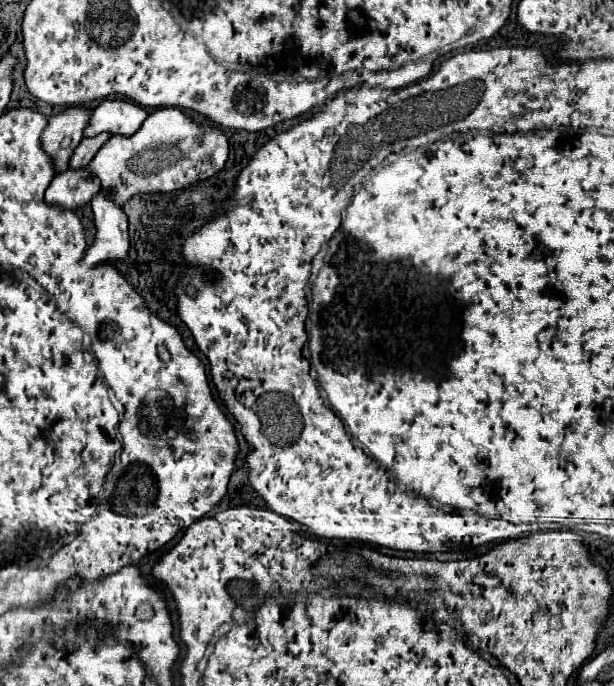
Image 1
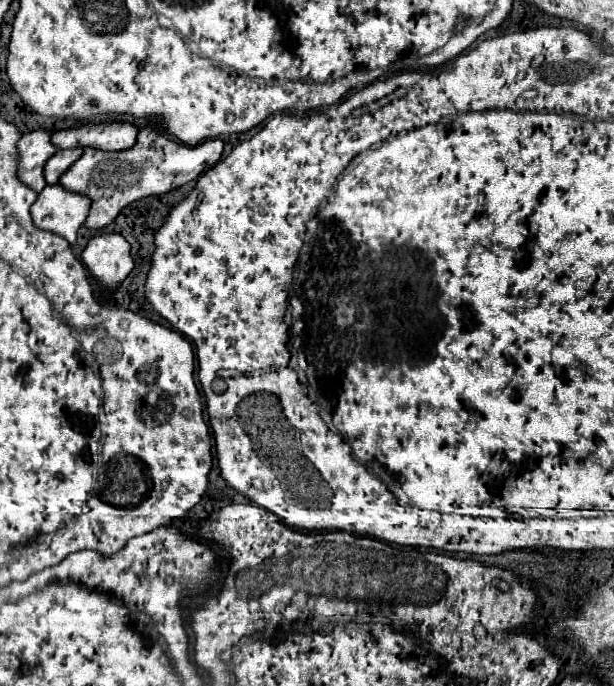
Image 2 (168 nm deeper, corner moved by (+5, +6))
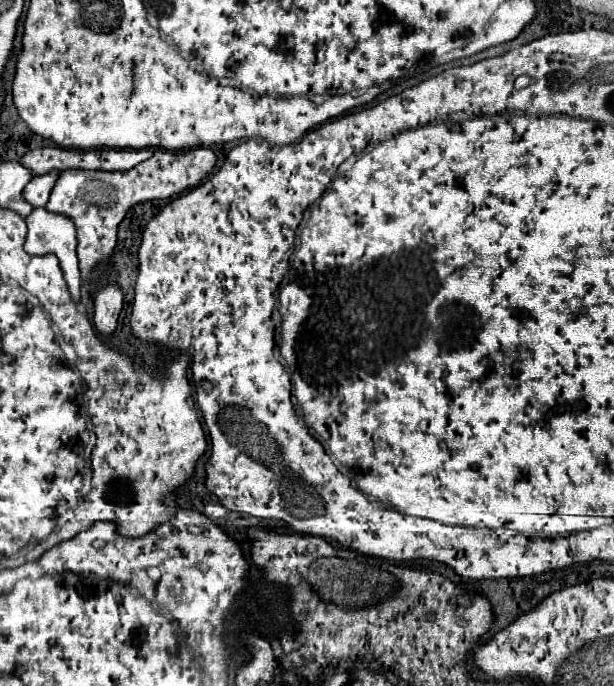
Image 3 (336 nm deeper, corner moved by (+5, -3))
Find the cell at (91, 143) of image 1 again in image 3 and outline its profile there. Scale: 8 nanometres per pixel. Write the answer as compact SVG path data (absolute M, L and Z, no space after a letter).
M57 170L53 174L41 174L35 176L29 186L25 186L25 200L29 204L33 204L35 208L45 206L51 190L53 190L53 182L57 182Z

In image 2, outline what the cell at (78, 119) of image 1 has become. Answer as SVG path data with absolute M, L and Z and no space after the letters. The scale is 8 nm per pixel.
M31 131L23 135L17 143L17 179L35 193L41 193L45 187L43 165L55 151L57 149L49 145L47 131Z

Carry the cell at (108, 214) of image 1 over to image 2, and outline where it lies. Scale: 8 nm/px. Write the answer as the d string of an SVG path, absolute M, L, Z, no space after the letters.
M117 233L95 235L83 251L83 263L101 285L103 295L113 293L133 269L129 243Z

